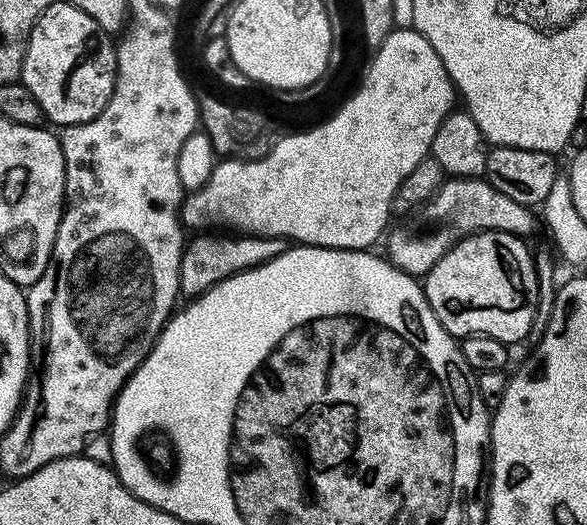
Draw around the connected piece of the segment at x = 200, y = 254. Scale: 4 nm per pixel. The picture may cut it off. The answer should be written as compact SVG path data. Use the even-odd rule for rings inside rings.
M201 232L184 243L179 264L181 294L192 300L209 290L215 284L227 280L253 266L261 266L285 253L287 242L284 238L262 238L260 236L234 236L229 232Z

